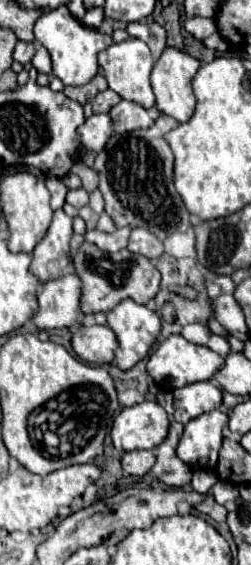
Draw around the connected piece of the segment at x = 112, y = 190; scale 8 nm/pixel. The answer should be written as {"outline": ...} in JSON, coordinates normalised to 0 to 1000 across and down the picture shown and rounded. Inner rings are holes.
{"outline":[[[637,204],[598,228],[550,228],[526,235],[454,235],[422,260],[382,274],[375,303],[398,313],[390,335],[422,356],[422,377],[454,388],[462,402],[566,402],[614,412],[637,427],[701,409],[765,405],[757,377],[693,335],[693,274],[653,250],[653,239],[709,221],[701,211]]]}

